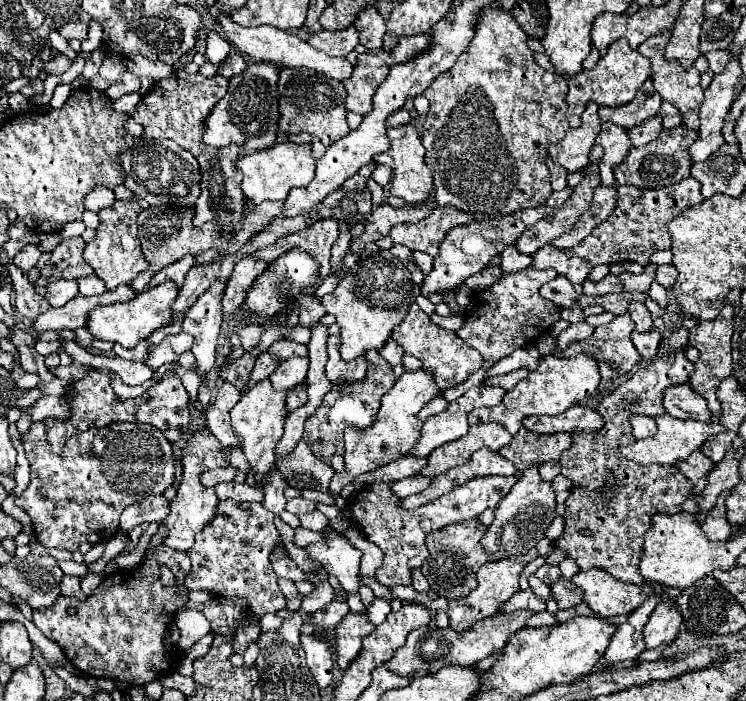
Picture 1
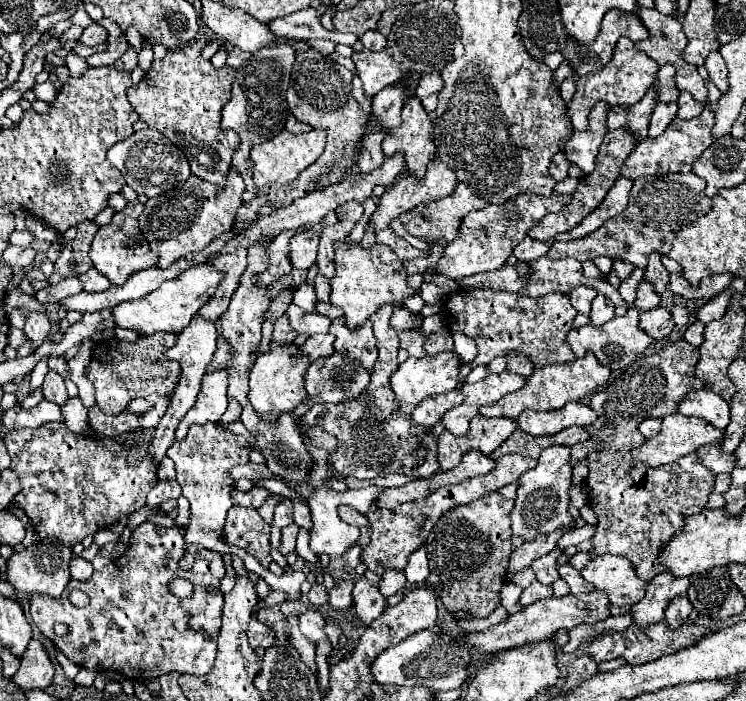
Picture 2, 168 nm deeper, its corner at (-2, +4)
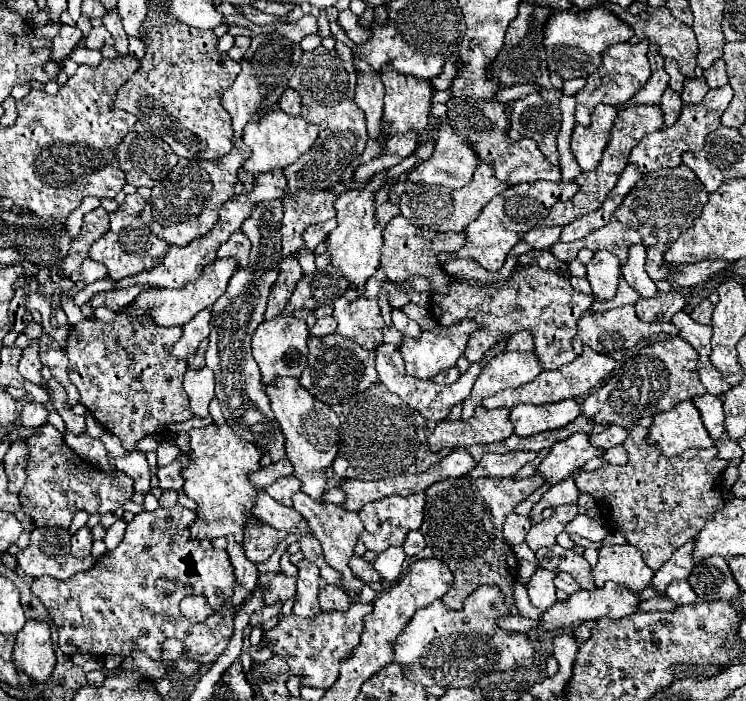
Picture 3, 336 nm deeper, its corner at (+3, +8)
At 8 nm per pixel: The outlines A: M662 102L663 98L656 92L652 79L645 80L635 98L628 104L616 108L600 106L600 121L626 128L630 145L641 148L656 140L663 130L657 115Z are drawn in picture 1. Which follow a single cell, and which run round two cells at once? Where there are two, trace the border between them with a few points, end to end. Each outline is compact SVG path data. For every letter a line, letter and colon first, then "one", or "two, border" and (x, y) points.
A: two, border (656, 115), (647, 117), (639, 124), (627, 129)

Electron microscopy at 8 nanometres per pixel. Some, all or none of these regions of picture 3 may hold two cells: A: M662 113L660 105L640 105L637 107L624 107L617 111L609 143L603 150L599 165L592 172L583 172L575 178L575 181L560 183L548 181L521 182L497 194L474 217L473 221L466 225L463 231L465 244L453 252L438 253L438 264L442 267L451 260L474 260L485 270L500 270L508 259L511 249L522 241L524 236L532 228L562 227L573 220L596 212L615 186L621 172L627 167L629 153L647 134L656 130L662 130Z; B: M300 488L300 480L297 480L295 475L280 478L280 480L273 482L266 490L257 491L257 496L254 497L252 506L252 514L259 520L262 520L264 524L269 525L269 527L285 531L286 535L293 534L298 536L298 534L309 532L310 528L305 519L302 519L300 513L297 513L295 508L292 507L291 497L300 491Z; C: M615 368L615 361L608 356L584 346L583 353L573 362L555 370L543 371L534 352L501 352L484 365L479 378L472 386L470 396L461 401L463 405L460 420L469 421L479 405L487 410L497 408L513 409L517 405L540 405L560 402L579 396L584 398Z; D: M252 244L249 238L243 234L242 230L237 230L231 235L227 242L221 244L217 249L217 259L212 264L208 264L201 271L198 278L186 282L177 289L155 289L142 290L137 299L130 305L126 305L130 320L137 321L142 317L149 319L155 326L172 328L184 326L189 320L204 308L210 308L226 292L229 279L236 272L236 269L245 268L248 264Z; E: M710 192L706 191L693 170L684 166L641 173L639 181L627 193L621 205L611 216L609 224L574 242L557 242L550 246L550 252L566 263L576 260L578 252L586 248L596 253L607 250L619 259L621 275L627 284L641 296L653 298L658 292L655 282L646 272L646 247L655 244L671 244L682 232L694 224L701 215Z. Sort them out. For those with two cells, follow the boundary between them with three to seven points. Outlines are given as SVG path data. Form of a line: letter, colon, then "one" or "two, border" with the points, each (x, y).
A: two, border (575, 181), (578, 186), (575, 193), (564, 201), (558, 200), (548, 210), (540, 225)
B: two, border (265, 491), (277, 501), (291, 507)
C: two, border (544, 371), (541, 371), (531, 381), (502, 389), (486, 397), (481, 402), (482, 404)
D: two, border (217, 259), (231, 256), (237, 262), (238, 268)
E: two, border (645, 247), (641, 243), (636, 243), (628, 251), (628, 257), (623, 265)

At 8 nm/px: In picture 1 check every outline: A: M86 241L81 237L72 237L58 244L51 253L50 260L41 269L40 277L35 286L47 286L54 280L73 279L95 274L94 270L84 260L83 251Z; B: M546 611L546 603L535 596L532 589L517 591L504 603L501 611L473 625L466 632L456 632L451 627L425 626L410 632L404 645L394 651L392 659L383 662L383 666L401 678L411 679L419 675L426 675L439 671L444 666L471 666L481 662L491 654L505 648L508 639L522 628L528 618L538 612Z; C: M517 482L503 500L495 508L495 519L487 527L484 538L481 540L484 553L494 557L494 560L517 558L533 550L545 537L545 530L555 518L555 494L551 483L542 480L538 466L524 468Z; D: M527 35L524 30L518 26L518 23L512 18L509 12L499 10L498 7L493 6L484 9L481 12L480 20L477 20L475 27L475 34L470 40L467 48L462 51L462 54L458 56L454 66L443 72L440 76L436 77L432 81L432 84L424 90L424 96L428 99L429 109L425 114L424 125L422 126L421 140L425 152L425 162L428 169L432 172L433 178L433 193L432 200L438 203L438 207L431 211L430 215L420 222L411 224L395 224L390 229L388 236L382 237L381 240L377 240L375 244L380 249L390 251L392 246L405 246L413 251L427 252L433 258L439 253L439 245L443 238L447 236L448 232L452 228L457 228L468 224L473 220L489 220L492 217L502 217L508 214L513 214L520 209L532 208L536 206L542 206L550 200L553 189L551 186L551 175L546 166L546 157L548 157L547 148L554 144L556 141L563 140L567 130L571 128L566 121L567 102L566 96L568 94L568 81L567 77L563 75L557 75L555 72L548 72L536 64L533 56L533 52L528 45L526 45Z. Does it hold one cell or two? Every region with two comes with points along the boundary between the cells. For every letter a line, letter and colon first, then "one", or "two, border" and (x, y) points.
A: one
B: two, border (501, 611), (510, 612), (523, 608), (533, 613)
C: one
D: two, border (439, 205), (456, 207), (464, 211), (471, 220)

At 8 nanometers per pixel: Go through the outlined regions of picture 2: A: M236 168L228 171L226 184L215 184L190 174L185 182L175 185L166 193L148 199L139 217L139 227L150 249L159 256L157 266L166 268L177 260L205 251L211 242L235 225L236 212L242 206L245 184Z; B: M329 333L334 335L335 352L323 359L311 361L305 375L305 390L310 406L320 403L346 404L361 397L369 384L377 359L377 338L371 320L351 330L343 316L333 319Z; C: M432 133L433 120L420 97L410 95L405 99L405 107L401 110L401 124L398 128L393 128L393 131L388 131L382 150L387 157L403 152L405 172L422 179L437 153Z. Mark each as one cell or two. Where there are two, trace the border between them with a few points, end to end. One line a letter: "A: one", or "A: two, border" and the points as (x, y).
A: one
B: two, border (335, 351), (343, 351), (349, 358), (356, 358), (370, 373)
C: one

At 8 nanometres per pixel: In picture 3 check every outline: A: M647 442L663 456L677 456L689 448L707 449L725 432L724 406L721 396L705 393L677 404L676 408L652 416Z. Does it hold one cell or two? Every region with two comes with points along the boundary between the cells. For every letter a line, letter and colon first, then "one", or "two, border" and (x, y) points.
A: two, border (692, 400), (706, 431), (714, 440)

